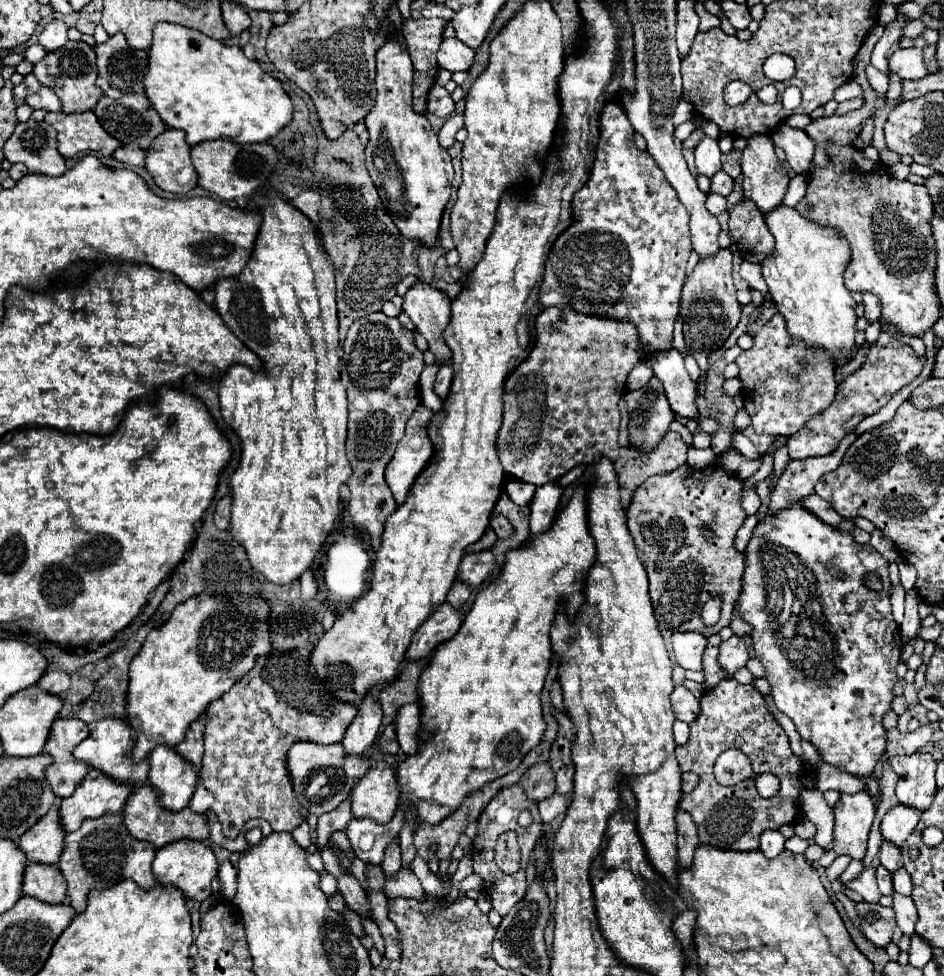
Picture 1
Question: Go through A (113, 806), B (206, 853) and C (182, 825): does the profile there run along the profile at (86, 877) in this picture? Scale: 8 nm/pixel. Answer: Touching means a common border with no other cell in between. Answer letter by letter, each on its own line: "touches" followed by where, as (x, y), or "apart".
A: touches (93, 818)
B: touches (151, 867)
C: touches (135, 837)

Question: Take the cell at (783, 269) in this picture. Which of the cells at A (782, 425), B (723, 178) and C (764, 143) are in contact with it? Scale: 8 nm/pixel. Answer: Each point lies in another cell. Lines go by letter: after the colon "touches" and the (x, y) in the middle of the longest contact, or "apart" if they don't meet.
A: touches (803, 341)
B: apart
C: touches (772, 209)

